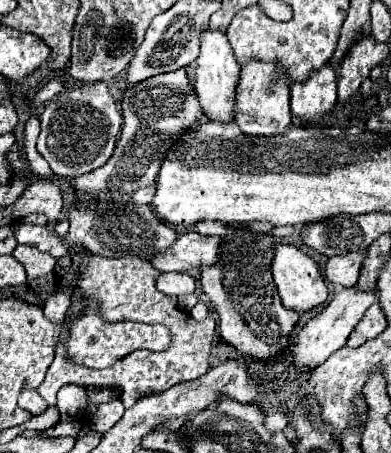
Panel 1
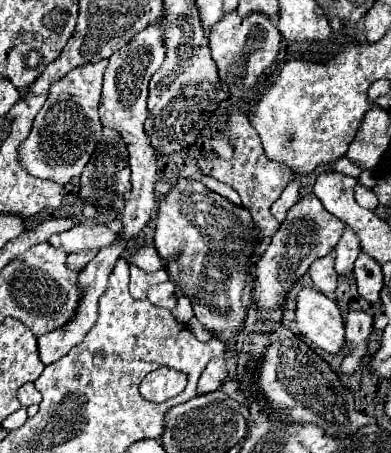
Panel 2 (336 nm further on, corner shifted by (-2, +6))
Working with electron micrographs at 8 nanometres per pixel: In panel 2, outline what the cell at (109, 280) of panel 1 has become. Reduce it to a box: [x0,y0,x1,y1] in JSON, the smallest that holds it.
[130,264,170,300]

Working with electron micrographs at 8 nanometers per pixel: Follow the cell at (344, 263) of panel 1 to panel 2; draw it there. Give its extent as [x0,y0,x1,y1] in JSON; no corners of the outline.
[310,254,338,294]

